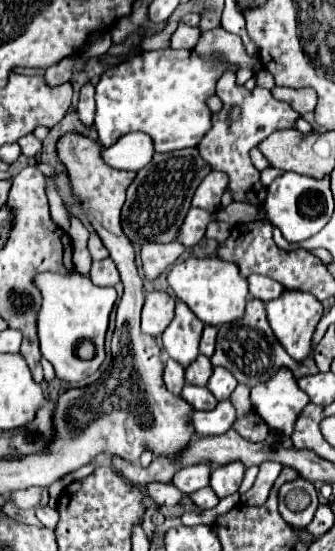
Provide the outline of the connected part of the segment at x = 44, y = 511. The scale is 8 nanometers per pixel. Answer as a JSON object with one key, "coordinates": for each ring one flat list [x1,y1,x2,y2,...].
{"coordinates":[[49,506,37,508,35,514,37,514,37,518,39,518,39,522,41,522,43,526,47,526,47,528,55,528,55,526,57,526,57,520,59,520,57,508,49,508]]}

